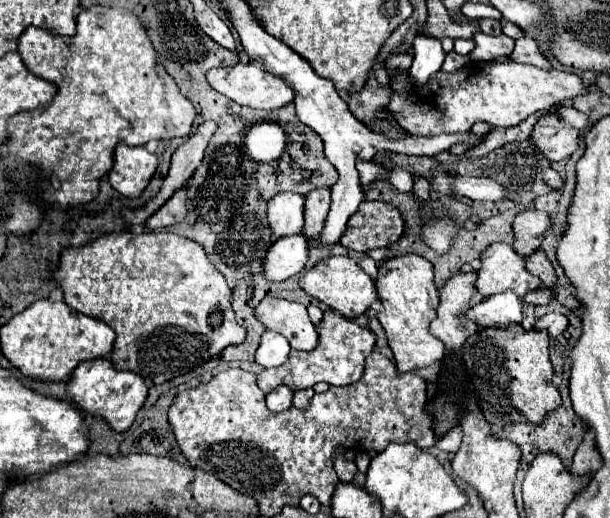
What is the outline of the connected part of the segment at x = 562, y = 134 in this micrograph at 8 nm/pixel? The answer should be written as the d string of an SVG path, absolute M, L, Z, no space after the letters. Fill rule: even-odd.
M559 107L557 111L539 117L531 141L549 157L549 161L567 159L579 147L579 139L589 119L575 107Z

